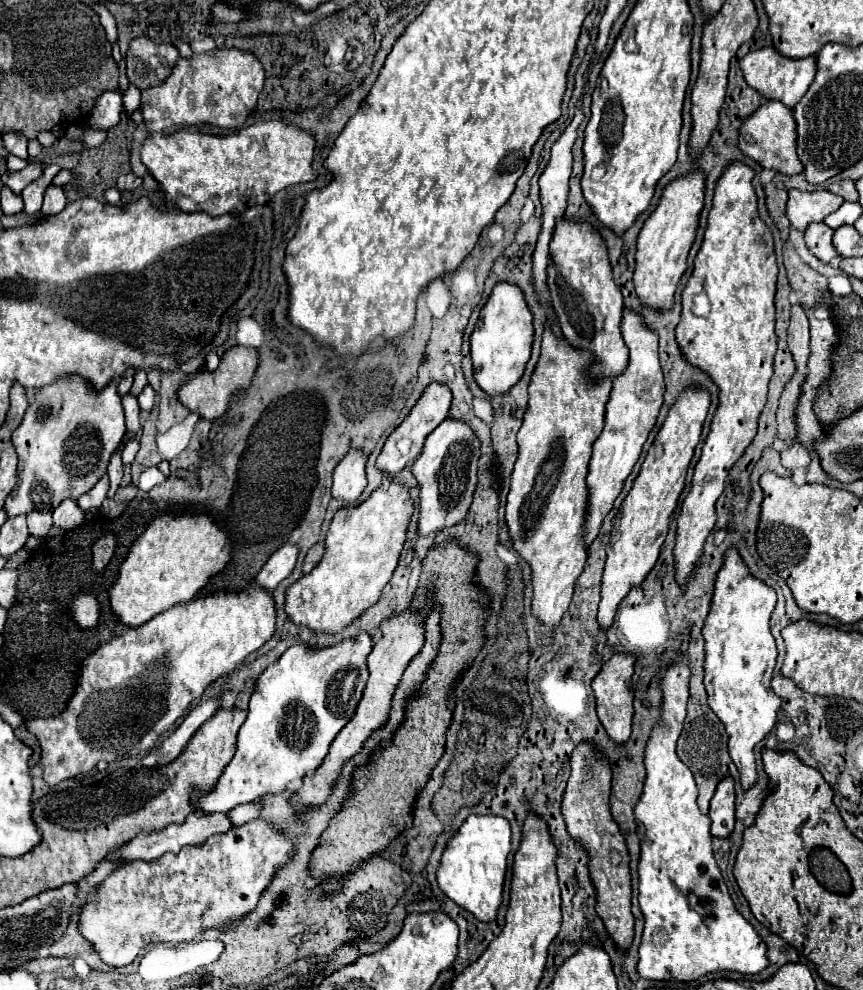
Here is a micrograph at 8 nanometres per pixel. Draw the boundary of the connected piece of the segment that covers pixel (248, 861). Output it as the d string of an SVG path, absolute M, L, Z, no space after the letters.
M256 818L244 826L232 828L232 832L212 836L208 844L200 848L182 848L178 854L162 856L162 860L136 860L136 864L120 866L104 882L100 882L96 896L84 904L78 920L80 934L94 946L106 964L120 968L134 962L138 952L148 944L180 944L192 940L204 930L224 930L230 922L240 924L244 916L256 910L262 892L296 852L298 844L284 836L278 824Z

